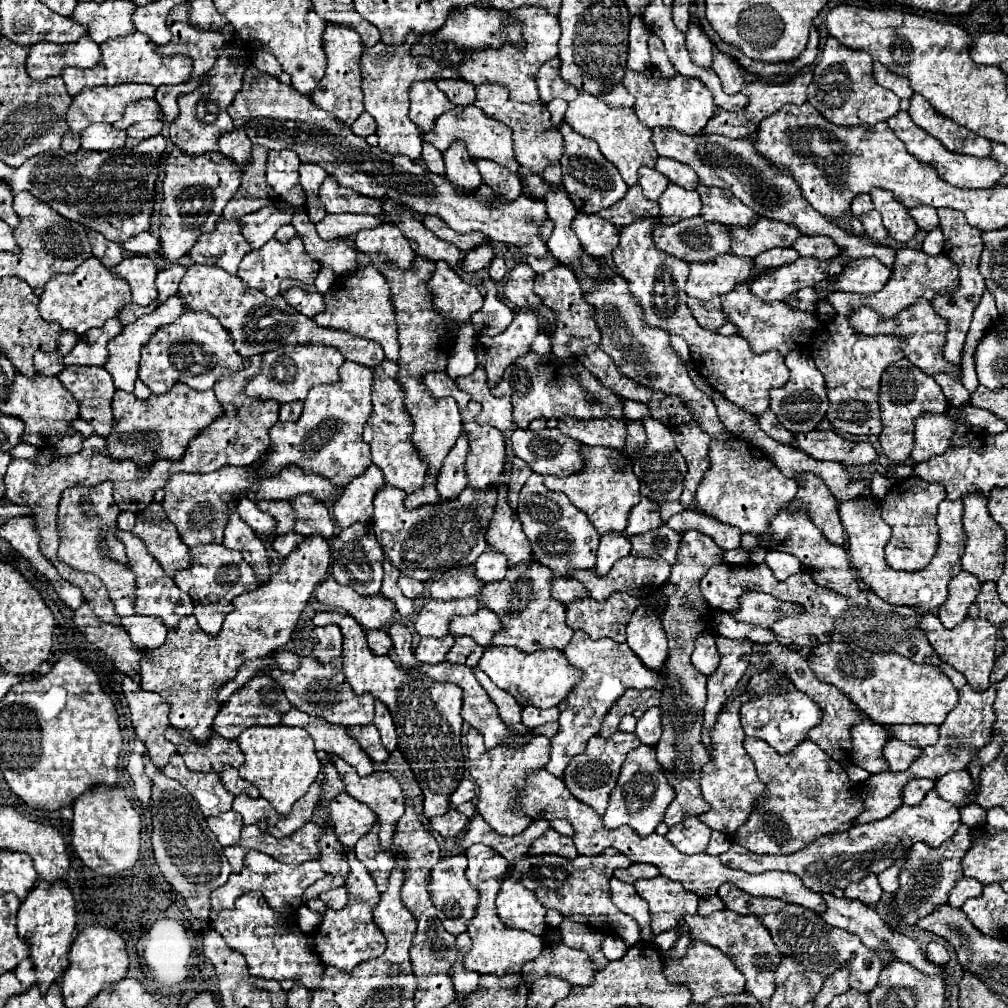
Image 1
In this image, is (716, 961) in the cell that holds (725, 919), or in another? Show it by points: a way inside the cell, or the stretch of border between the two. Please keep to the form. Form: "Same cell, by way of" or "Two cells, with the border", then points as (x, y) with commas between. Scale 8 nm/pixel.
Two cells, with the border (695, 941), (711, 944), (718, 948), (719, 951), (724, 952), (726, 956), (729, 956), (734, 966), (745, 976), (745, 991)

